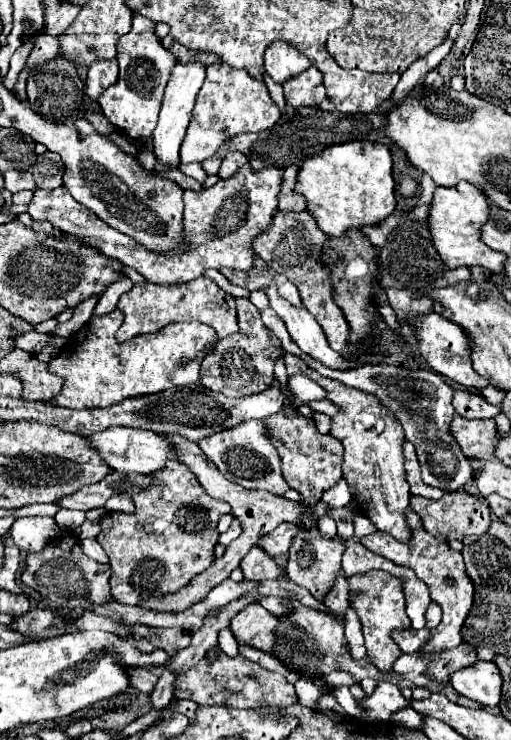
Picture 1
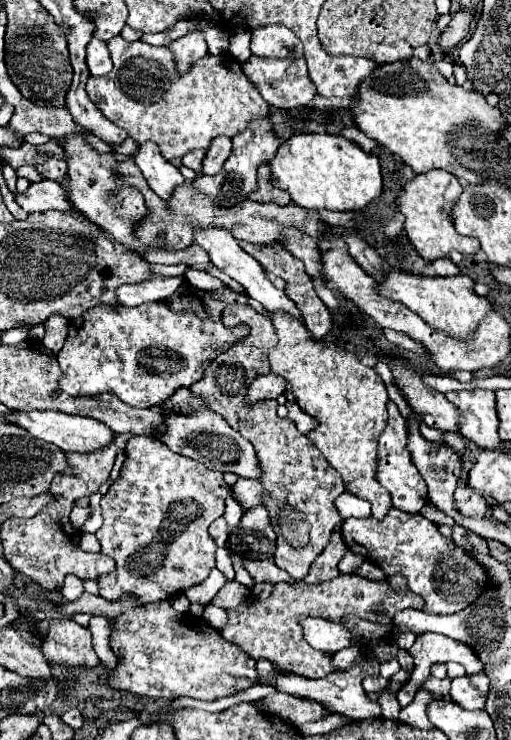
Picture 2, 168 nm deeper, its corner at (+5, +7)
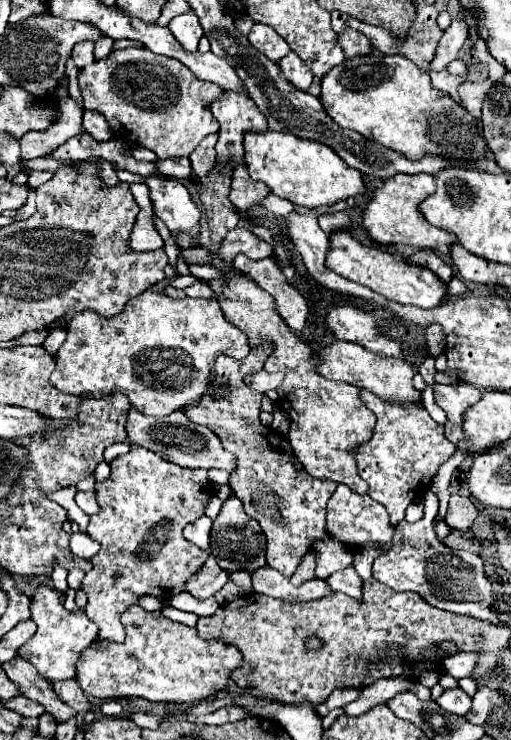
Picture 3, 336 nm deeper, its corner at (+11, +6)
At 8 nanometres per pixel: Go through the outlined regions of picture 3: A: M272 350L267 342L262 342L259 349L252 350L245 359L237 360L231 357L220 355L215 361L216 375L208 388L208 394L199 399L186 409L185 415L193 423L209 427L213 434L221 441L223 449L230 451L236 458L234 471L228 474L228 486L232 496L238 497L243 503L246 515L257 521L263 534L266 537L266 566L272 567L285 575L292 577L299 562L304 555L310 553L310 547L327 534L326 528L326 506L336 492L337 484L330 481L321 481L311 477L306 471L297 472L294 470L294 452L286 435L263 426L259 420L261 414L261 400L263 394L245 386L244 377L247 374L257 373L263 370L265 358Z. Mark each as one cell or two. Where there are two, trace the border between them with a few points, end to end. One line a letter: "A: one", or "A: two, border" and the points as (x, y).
A: one

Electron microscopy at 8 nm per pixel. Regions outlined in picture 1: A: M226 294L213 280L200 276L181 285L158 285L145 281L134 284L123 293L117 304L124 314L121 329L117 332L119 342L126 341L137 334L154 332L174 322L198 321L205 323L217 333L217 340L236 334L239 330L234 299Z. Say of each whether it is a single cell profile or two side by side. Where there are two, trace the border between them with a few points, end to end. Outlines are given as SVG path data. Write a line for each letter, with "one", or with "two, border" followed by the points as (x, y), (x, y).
A: one

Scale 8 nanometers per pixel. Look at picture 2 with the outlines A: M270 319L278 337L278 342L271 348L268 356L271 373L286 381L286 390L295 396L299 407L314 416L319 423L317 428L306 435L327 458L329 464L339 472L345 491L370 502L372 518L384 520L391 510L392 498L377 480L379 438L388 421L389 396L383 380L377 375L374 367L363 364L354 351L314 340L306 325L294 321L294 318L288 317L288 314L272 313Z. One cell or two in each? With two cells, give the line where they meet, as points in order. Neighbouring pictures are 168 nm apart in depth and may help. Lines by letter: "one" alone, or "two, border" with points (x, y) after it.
A: one

